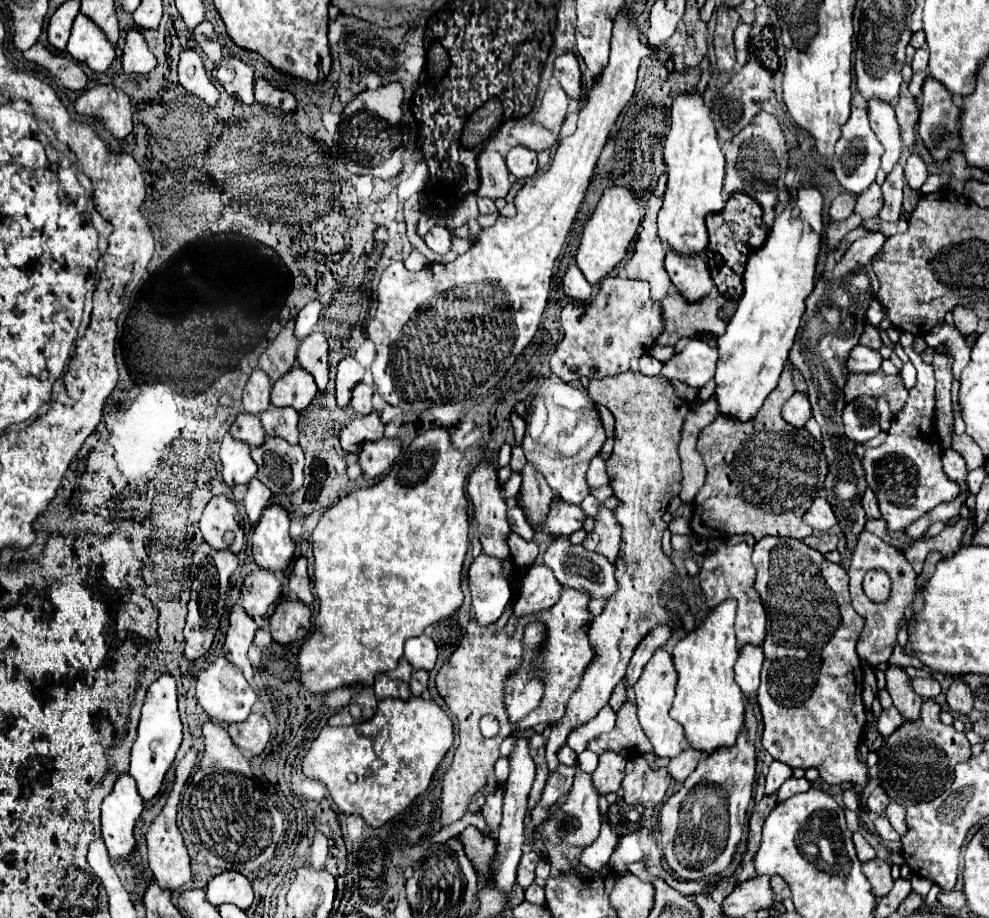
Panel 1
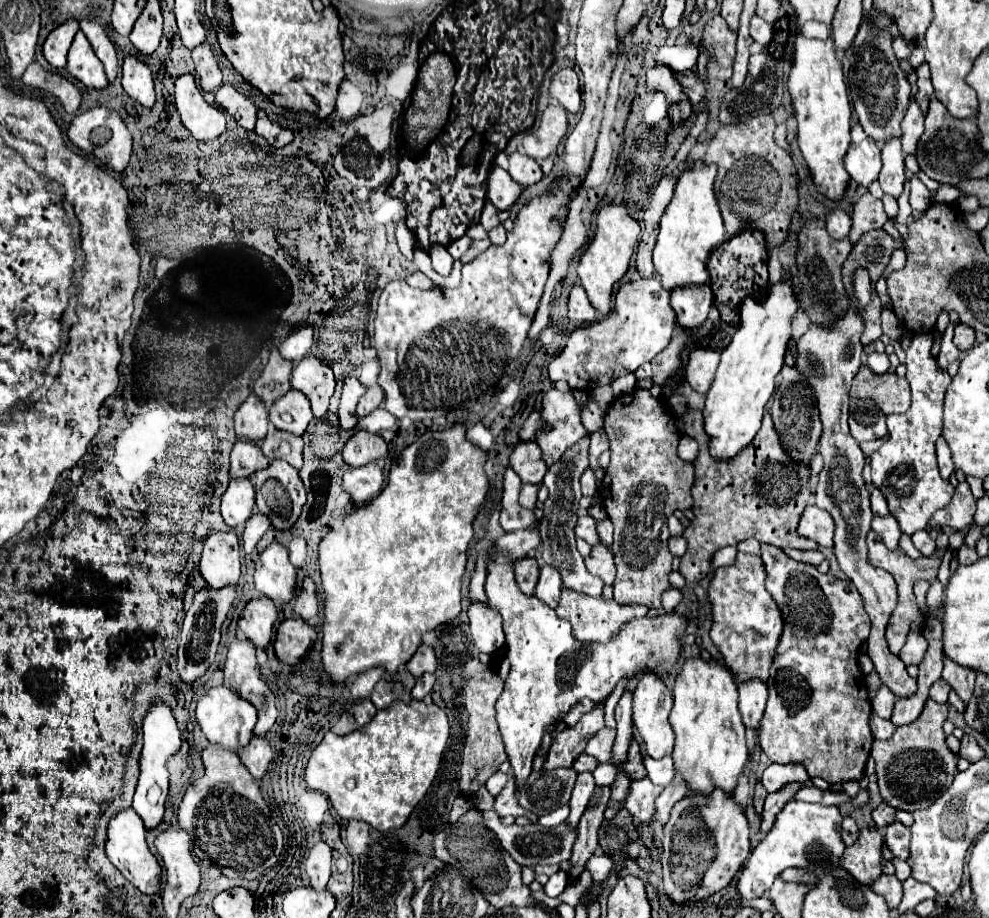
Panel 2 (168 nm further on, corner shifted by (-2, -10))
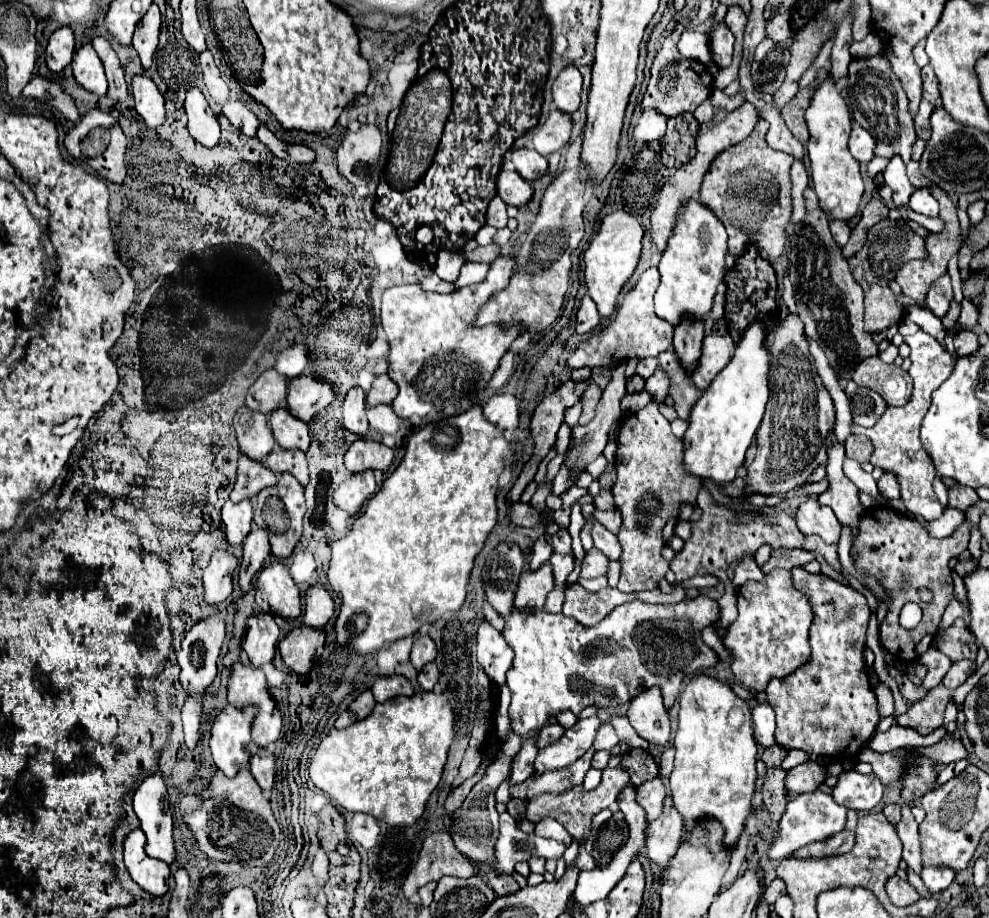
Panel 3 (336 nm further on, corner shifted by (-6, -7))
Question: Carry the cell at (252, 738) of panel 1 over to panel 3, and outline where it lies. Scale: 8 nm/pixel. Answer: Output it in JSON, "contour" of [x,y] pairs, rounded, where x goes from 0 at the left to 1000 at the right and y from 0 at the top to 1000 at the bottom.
{"contour":[[[261,816],[261,820],[255,822],[253,827],[253,842],[257,844],[265,862],[273,862],[277,855],[277,842],[279,842],[277,822],[271,816]]]}

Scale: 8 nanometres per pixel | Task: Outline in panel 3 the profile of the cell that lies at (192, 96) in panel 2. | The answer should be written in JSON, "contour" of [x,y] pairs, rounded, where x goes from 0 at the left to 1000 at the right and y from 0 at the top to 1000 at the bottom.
{"contour":[[[192,95],[188,101],[188,123],[190,123],[190,143],[206,160],[216,160],[222,154],[222,136],[214,123],[210,110],[200,95]]]}

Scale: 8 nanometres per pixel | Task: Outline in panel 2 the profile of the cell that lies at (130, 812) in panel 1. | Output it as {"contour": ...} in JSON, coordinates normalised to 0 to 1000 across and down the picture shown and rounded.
{"contour":[[[127,880],[119,885],[109,895],[109,915],[107,915],[107,932],[111,939],[125,952],[127,959],[131,959],[142,972],[146,974],[158,974],[162,969],[162,943],[154,928],[148,922],[148,902],[144,891],[135,885],[135,880]]]}

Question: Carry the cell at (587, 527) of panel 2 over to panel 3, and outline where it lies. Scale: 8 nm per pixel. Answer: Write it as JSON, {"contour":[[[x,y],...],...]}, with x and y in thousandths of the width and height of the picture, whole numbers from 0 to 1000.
{"contour":[[[601,568],[601,574],[599,574],[599,587],[601,587],[601,594],[617,609],[627,609],[629,605],[629,596],[627,596],[627,589],[623,583],[619,583],[613,574],[609,574],[605,568]]]}

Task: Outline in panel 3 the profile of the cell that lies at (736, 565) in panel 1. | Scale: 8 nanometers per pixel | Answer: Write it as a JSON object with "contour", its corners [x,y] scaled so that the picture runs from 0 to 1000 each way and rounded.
{"contour":[[[783,620],[768,635],[752,635],[746,646],[746,674],[738,681],[732,703],[742,711],[740,733],[744,742],[760,753],[775,753],[779,740],[801,735],[819,718],[817,690],[823,666],[817,650],[801,637],[801,626],[795,620]]]}

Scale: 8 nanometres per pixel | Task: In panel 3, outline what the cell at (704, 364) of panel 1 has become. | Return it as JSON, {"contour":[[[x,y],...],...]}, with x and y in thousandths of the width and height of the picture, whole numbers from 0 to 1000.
{"contour":[[[734,363],[734,365],[714,365],[712,367],[712,374],[710,374],[710,389],[706,393],[706,400],[700,408],[700,415],[704,419],[704,424],[712,426],[720,413],[736,398],[736,393],[740,391],[742,387],[742,371],[740,367]]]}

